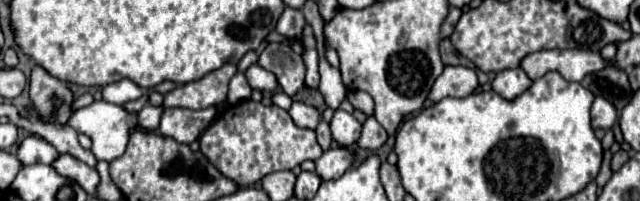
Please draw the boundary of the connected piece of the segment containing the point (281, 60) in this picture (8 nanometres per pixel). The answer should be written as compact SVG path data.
M270 43L258 59L258 65L272 71L286 95L294 97L304 87L306 65L286 43Z

